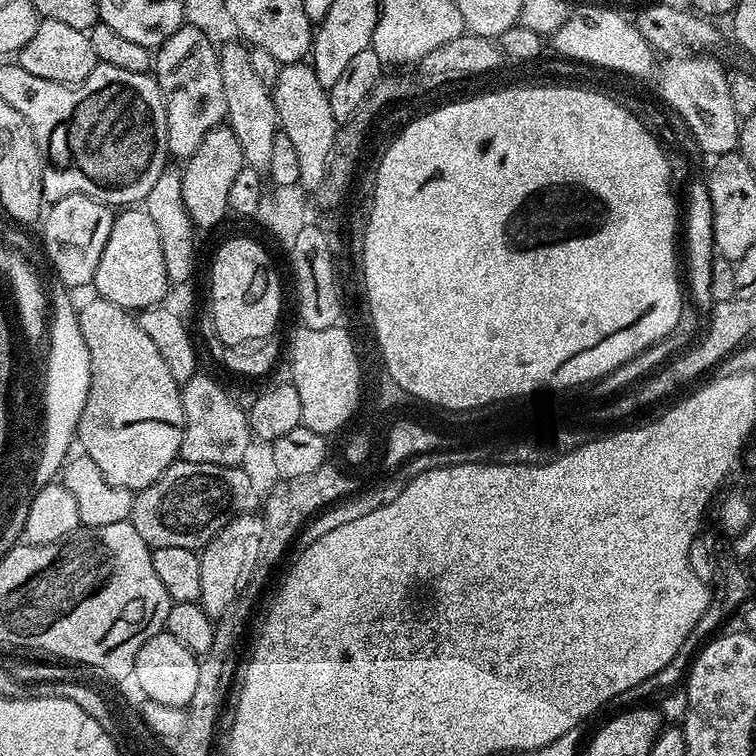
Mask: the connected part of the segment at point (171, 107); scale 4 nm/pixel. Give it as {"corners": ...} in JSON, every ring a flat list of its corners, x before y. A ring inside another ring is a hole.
{"corners":[[185,22,155,53,154,75,166,106,168,155,175,159,177,156,180,162,187,161,194,150,202,146,202,138,206,138,210,130,221,127,228,115,217,45,202,30]]}

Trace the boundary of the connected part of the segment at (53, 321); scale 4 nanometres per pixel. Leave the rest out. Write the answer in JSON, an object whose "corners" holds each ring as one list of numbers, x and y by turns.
{"corners":[[53,279,48,284,47,303,50,305,50,319,47,323,54,328,54,358,52,358,52,380,48,380,48,400,56,406,56,430,54,430,54,458,56,465,63,467,69,455,71,444,75,443,81,422,82,411,85,410,86,398,89,397,90,350,87,349,86,338,82,335,80,314,77,305,72,305,73,293,61,280]]}

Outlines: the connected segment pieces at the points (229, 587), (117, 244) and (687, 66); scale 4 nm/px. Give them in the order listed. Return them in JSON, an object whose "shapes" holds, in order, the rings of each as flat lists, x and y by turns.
{"shapes":[[[259,515,235,516,205,548,199,549,202,594,198,603,206,610,208,616,218,618,226,614,226,610,230,610,230,602,234,602,249,580,253,579,258,562,258,550,262,550,263,533,264,521]],[[128,206,115,213,110,238,106,238,106,250,102,250,102,258,98,258,98,270,94,270,91,287,96,288,95,295,99,299,129,310,154,308,163,301,160,299,170,289,170,281,166,262,162,260,162,242,154,218,150,218,143,207]],[[677,54,671,58,665,59,663,61,665,64,658,68,658,76,660,72,660,96,665,100,666,103,669,104,670,107,673,108,674,111,677,112,678,115,684,119,684,124,688,127,688,132,690,135,696,139,696,144,701,148,704,152,709,152,709,157,715,158,718,156,725,156,728,152,737,151,739,142,740,142,740,126,742,120,740,117,736,116,734,112,733,99,730,98,730,86,729,86,729,73,724,73,724,68,719,64,718,61,712,57,712,54]]]}

